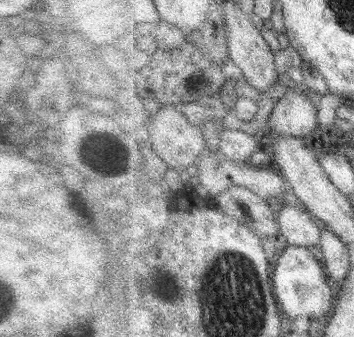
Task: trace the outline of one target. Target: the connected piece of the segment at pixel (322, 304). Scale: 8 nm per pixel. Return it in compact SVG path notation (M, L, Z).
M288 246L281 255L274 273L274 291L281 309L292 319L308 315L310 319L322 319L335 309L337 291L332 291L322 261L314 255L313 248Z

